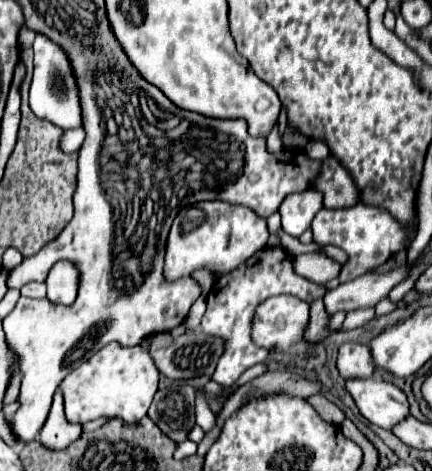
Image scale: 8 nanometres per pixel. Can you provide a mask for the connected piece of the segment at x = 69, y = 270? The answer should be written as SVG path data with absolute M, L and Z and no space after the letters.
M60 260L52 266L46 284L48 284L48 300L54 304L70 306L78 296L80 272L70 260Z

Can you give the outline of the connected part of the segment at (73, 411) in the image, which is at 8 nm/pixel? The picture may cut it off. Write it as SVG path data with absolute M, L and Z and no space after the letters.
M118 342L104 346L98 354L82 362L74 372L70 372L62 384L60 392L64 396L66 418L70 422L90 422L100 416L122 418L128 424L140 422L158 390L158 368L146 348L134 346L126 348Z

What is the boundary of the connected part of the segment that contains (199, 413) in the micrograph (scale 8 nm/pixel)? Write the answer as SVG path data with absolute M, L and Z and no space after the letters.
M202 392L196 394L196 424L208 432L210 428L214 428L214 412L210 410L206 398L202 396Z

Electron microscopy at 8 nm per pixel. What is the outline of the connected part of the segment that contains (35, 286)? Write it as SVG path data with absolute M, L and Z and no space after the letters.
M30 282L20 292L22 292L22 296L28 296L28 298L44 298L46 296L46 284Z

